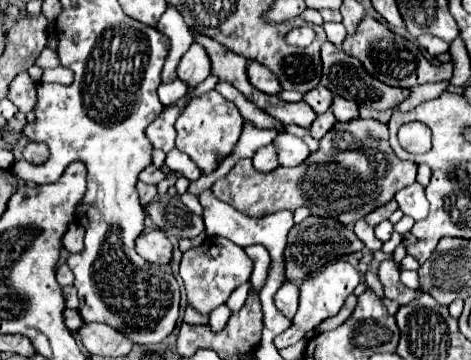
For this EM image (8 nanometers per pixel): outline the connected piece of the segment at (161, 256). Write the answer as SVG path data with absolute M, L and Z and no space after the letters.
M154 230L136 240L136 252L152 264L168 264L172 258L172 242L164 232Z

